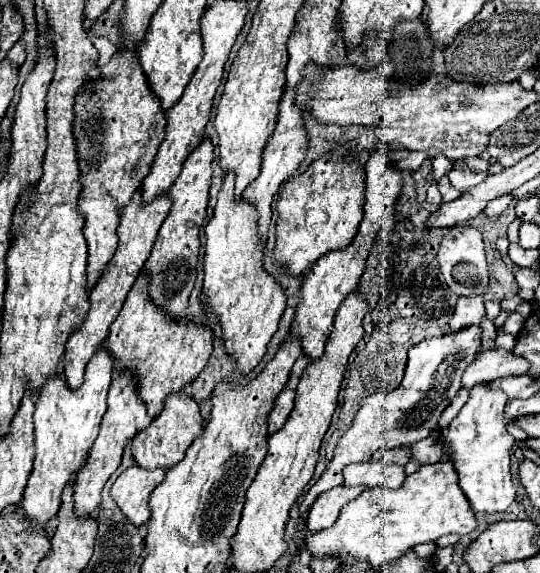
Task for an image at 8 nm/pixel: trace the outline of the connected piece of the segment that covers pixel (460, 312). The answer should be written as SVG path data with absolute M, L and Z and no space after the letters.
M479 295L459 297L457 307L455 307L455 315L449 323L449 333L461 331L471 325L481 325L483 317L485 317L485 305L483 305L483 299L479 299Z

